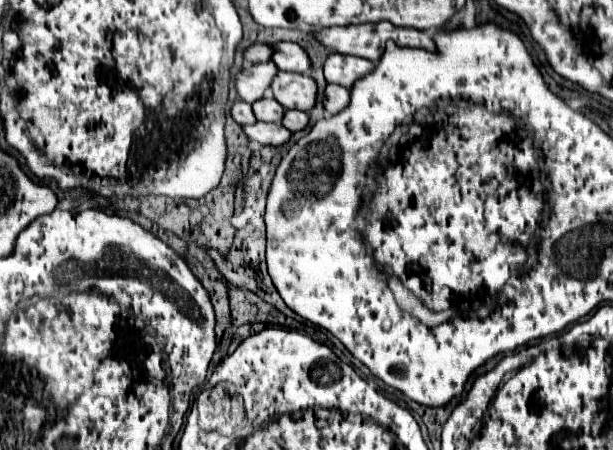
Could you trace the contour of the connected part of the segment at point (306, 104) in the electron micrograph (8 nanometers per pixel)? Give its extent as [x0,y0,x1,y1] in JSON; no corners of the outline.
[271,72,317,112]

